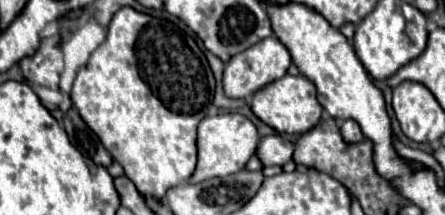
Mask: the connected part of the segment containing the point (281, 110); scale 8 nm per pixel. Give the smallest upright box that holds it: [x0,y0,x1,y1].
[251,74,323,134]

